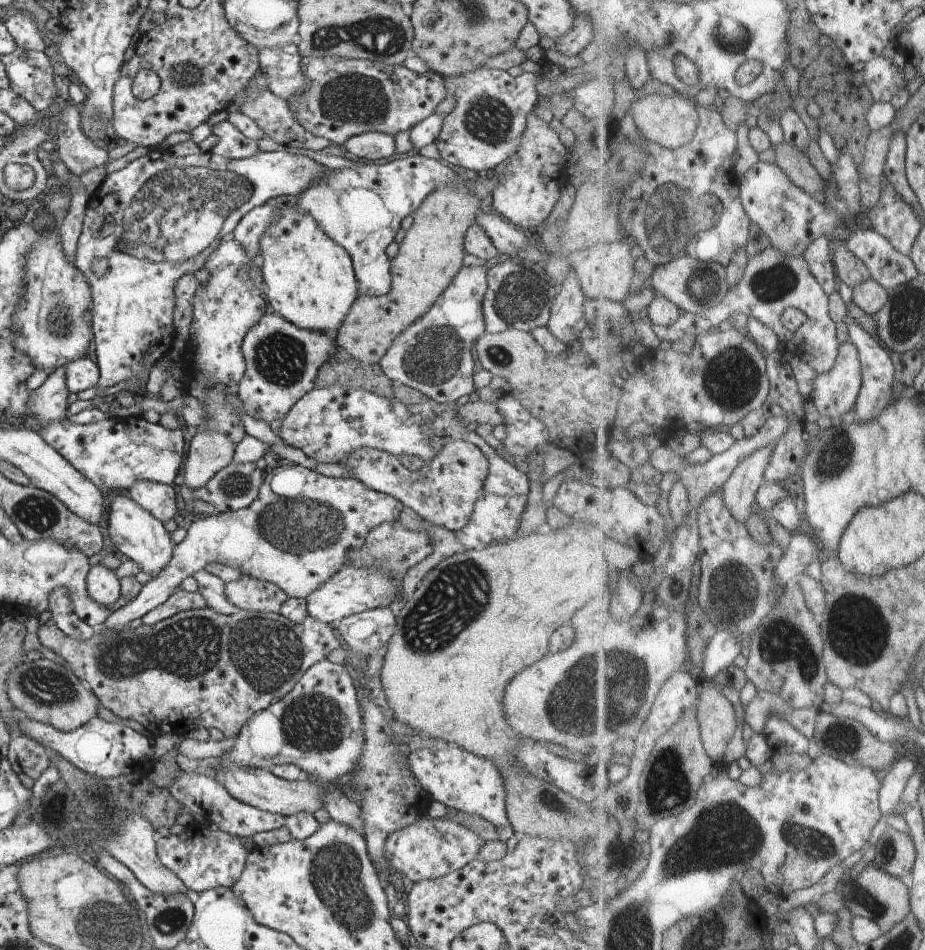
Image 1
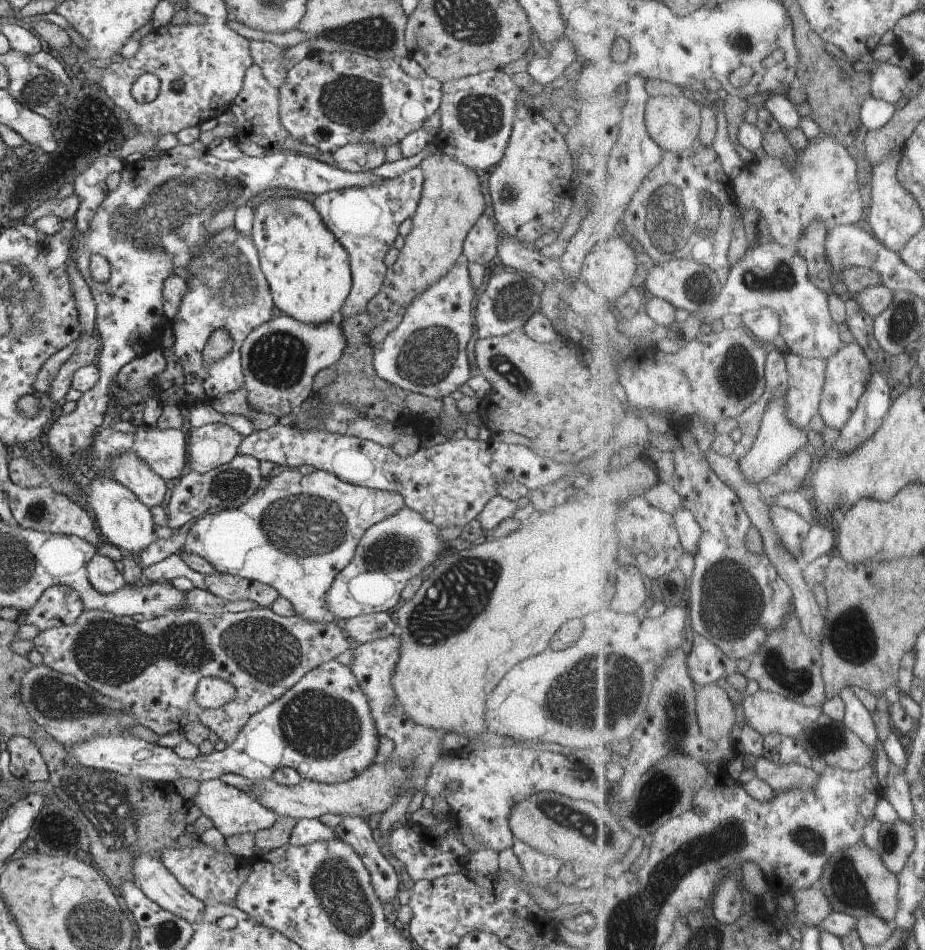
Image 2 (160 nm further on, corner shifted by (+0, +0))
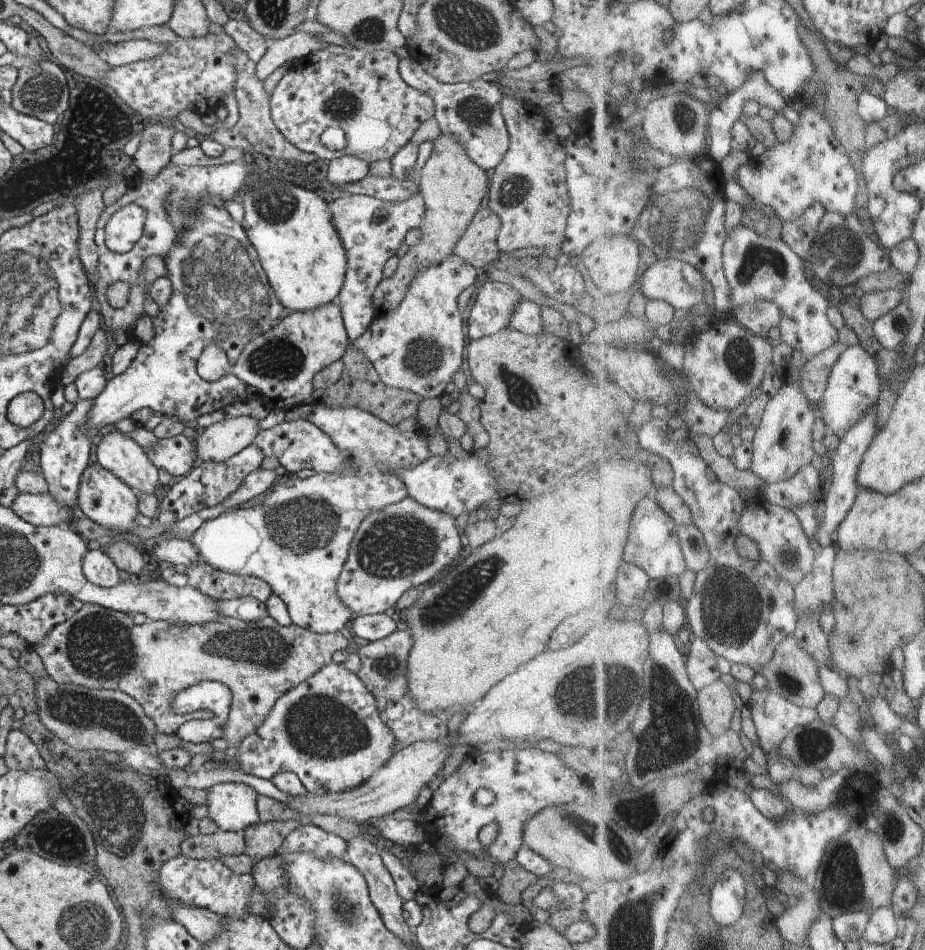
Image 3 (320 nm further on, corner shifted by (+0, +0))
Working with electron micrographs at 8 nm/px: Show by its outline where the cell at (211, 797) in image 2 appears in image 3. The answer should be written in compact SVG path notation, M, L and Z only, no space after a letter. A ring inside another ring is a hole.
M240 782L216 784L207 790L208 817L222 831L246 830L260 823L258 794Z

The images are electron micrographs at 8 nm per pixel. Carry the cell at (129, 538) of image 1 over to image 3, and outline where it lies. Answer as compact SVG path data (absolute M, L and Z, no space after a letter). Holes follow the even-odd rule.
M95 461L90 462L82 474L77 500L80 510L88 519L113 532L119 531L121 534L132 532L136 526L135 519L140 514L138 498L134 491Z

